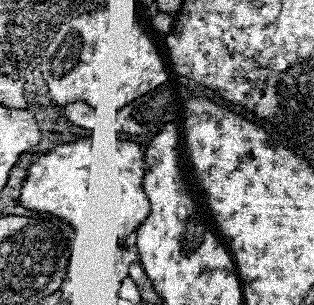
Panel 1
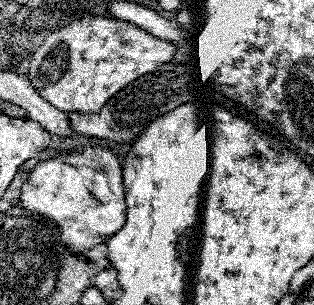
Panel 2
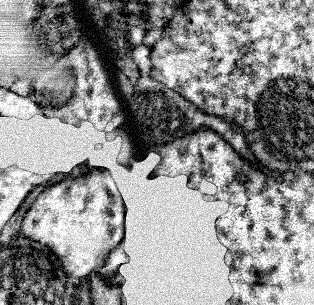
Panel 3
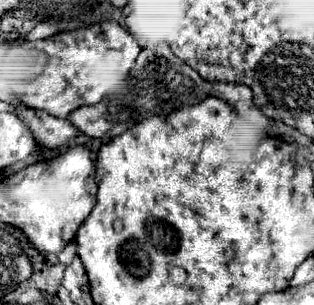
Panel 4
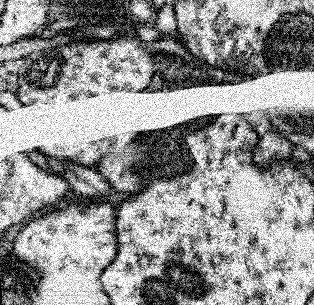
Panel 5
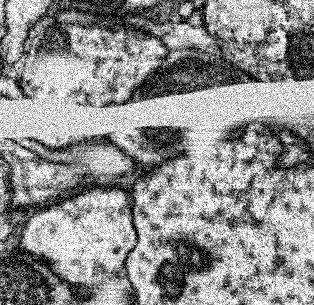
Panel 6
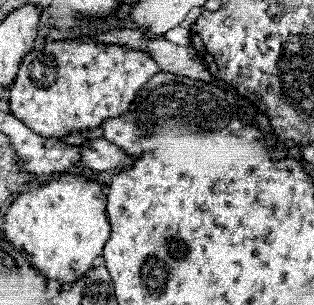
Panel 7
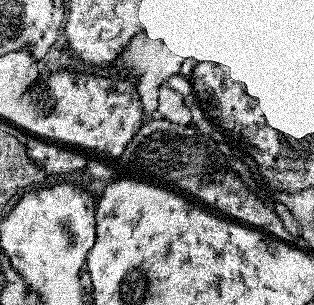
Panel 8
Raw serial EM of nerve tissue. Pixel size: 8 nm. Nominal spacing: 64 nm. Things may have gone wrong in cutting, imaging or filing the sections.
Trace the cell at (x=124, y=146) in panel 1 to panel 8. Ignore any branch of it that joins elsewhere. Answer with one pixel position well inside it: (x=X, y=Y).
(x=51, y=235)

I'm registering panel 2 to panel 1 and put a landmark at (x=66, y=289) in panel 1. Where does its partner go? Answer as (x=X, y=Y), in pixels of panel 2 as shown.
(x=69, y=296)

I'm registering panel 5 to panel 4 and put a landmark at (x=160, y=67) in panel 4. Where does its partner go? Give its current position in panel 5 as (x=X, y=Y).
(x=166, y=55)

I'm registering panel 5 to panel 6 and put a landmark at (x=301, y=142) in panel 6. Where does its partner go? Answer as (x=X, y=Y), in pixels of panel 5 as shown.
(x=274, y=137)

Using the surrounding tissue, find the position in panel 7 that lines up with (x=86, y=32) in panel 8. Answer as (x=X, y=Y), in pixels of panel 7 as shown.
(x=82, y=0)

